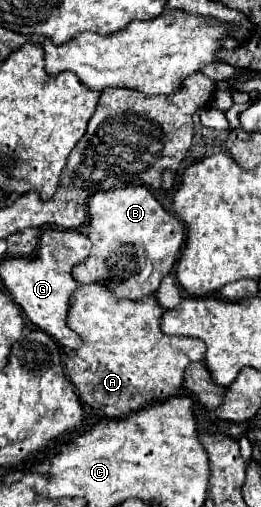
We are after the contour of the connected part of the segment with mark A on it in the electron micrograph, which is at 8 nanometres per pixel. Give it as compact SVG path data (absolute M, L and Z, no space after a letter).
M99 283L79 285L75 289L67 327L83 339L83 345L69 353L65 369L81 401L117 419L177 393L187 363L203 361L205 343L163 335L159 331L161 315L163 309L153 295L141 301L127 301L115 299L115 295L111 295L107 287L99 287Z

